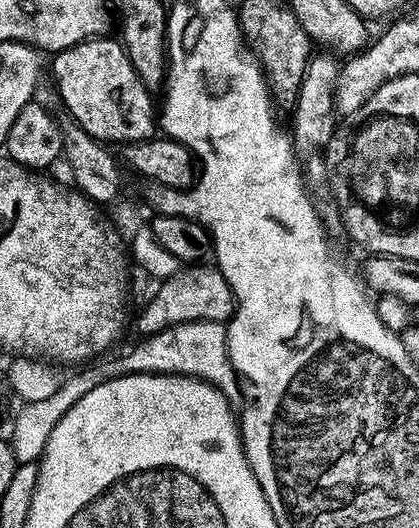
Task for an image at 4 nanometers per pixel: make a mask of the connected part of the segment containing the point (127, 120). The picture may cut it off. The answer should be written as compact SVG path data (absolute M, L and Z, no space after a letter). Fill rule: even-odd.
M111 40L86 41L54 58L59 97L71 112L70 120L100 143L116 141L116 146L122 147L152 140L157 133L157 105L151 102L152 90L137 75L122 44Z

